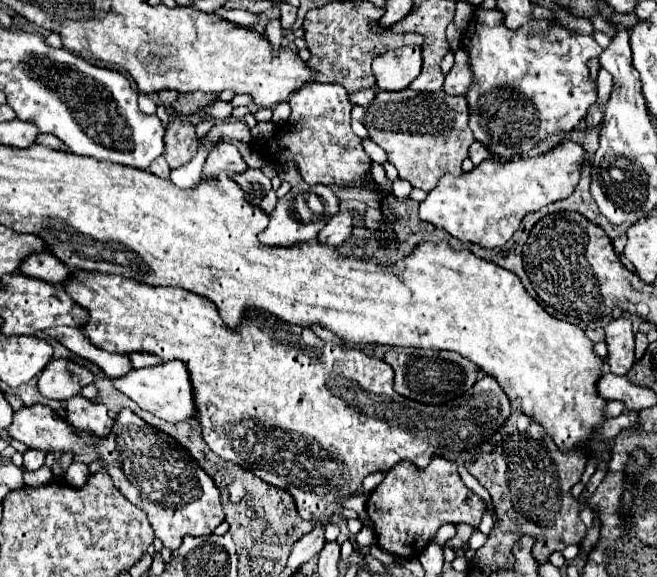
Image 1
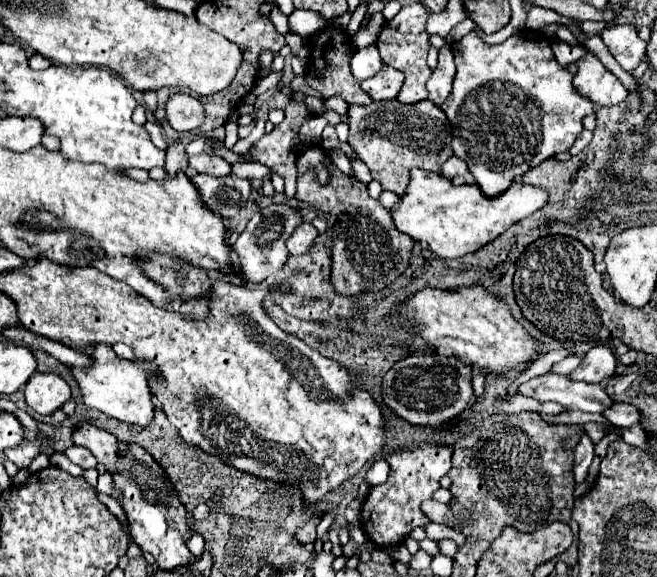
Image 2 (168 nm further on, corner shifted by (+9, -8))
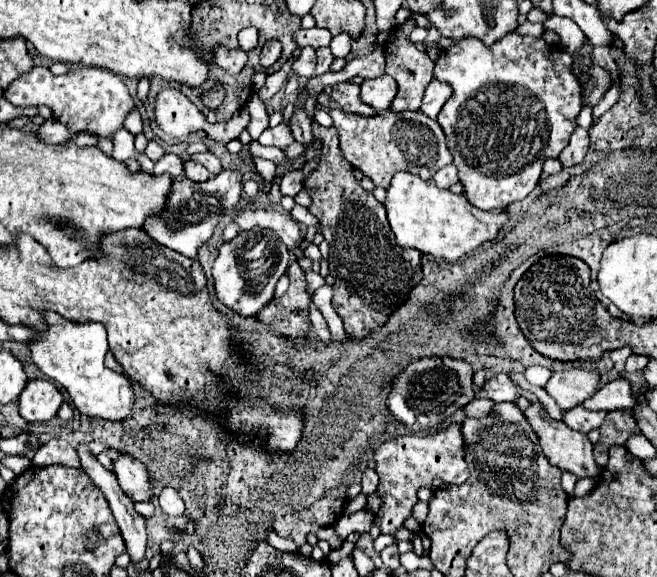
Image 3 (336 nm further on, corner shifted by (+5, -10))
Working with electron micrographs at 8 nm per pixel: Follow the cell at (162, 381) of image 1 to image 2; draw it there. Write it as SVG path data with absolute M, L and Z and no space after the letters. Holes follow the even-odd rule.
M96 346L92 352L94 368L72 368L74 378L80 384L84 404L90 408L96 408L104 412L106 416L118 418L122 422L138 424L138 426L148 426L154 420L154 404L152 404L152 378L162 378L160 370L152 362L144 360L120 360L110 346Z

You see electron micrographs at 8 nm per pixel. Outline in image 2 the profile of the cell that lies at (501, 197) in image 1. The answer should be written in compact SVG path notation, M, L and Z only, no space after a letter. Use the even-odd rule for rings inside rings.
M416 168L412 170L408 194L402 196L402 204L392 212L392 218L400 232L424 242L436 256L460 258L490 244L512 224L532 216L546 204L548 192L542 186L512 182L508 190L488 198L478 184L456 186L436 172Z

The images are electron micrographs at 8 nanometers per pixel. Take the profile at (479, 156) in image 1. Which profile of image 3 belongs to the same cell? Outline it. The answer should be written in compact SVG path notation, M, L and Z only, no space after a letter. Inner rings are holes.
M450 164L450 166L444 166L440 168L436 174L434 174L434 184L438 188L450 188L452 184L458 182L458 170Z

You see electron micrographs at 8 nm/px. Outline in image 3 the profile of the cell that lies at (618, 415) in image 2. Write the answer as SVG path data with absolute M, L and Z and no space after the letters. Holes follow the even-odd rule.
M582 406L574 408L574 410L568 410L562 414L562 420L566 426L574 428L574 430L580 430L580 432L590 432L594 428L600 428L600 424L604 422L606 418L606 412L592 412L592 410L586 410Z

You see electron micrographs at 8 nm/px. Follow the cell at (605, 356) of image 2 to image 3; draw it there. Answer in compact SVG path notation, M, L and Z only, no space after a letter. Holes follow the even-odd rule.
M582 368L554 372L544 390L556 400L562 412L568 412L580 406L586 398L594 396L598 390L598 374Z

